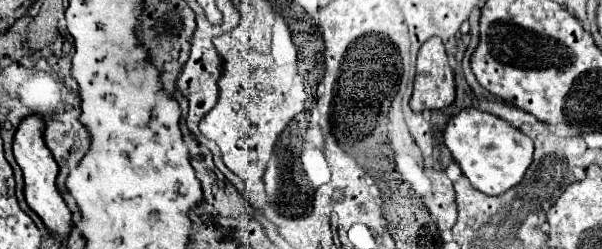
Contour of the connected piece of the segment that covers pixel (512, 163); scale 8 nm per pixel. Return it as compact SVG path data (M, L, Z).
M474 107L460 111L448 121L444 129L444 145L448 147L472 187L486 195L502 195L504 191L518 185L532 163L534 151L532 139L522 131L514 129L508 121L502 121L496 115L488 115Z

